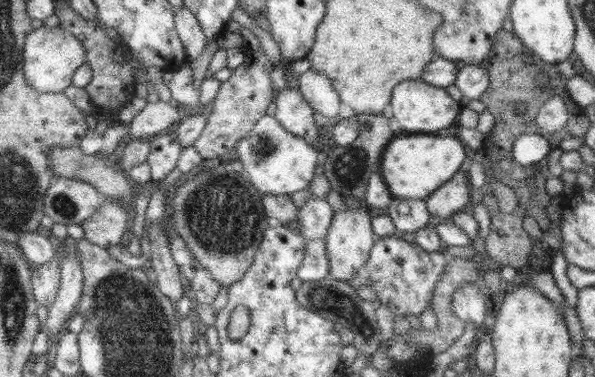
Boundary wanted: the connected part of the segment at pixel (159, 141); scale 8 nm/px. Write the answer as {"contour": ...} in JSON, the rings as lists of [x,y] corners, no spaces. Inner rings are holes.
{"contour":[[[163,132],[148,140],[150,154],[147,162],[150,166],[151,181],[161,182],[176,166],[177,159],[184,148],[176,132]]]}

